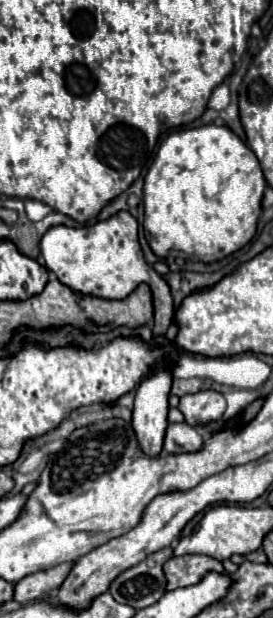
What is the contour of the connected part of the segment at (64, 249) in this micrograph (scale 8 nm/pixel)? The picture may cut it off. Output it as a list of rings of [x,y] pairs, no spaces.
[[[120,211],[106,221],[98,221],[90,227],[52,227],[46,231],[40,243],[46,267],[58,277],[60,283],[74,289],[76,293],[86,293],[102,299],[122,299],[128,297],[140,283],[148,283],[154,293],[154,327],[152,337],[164,337],[170,327],[170,287],[166,281],[146,263],[140,241],[138,241],[138,221],[128,213]]]

